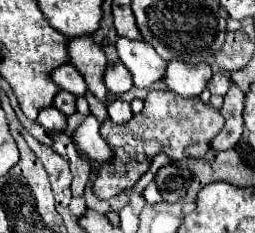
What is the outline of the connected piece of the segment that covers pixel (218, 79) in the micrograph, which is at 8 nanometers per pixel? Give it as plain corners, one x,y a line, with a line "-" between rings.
215,71
213,77
209,79
209,85
207,89
211,91
211,95
225,95
227,89
229,89
231,81
229,81
229,75
223,73
223,71

